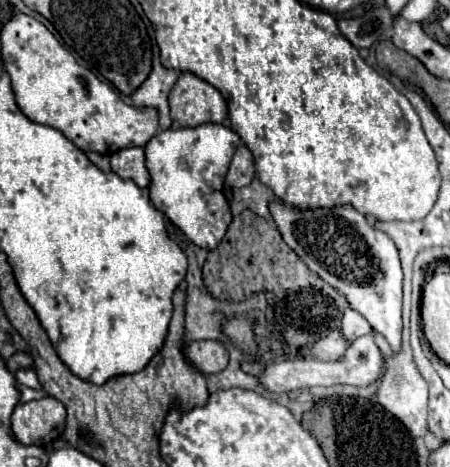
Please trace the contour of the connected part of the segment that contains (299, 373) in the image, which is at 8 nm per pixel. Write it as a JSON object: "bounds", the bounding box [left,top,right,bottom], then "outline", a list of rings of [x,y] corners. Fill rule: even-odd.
{"bounds":[258,334,384,392],"outline":[[[374,334],[360,336],[352,342],[340,362],[322,362],[319,360],[300,360],[299,357],[276,364],[268,364],[262,376],[258,378],[260,384],[270,392],[296,392],[300,388],[312,386],[334,386],[334,384],[352,384],[352,386],[370,386],[378,380],[378,374],[384,366],[384,358],[380,348],[374,344]]]}

